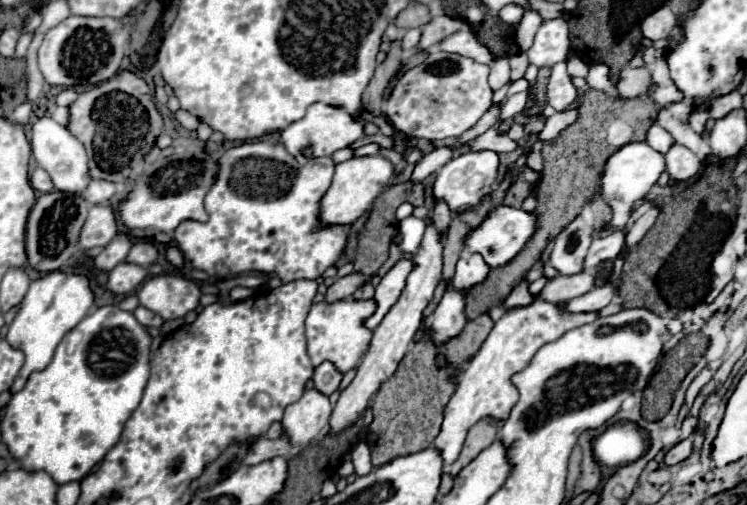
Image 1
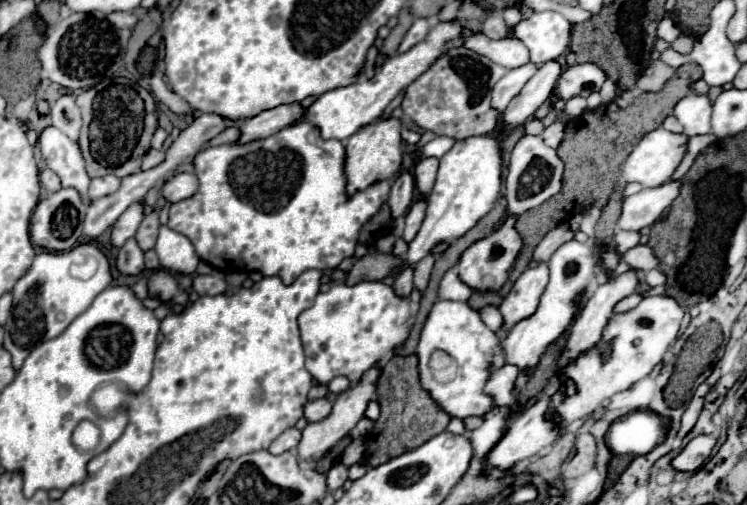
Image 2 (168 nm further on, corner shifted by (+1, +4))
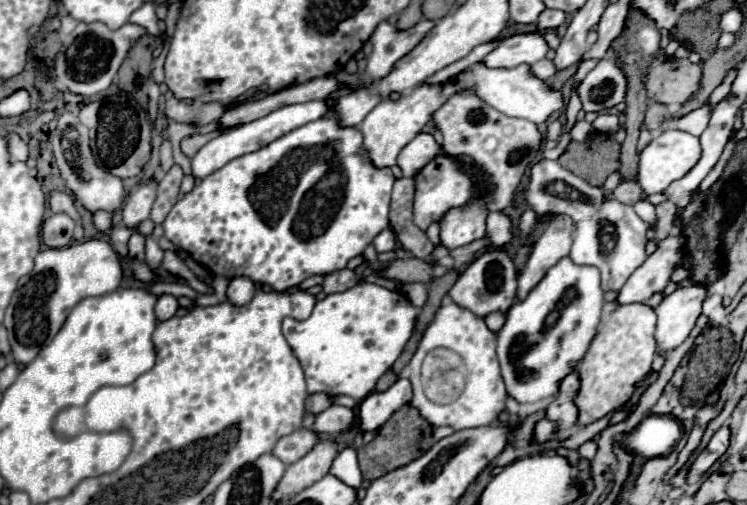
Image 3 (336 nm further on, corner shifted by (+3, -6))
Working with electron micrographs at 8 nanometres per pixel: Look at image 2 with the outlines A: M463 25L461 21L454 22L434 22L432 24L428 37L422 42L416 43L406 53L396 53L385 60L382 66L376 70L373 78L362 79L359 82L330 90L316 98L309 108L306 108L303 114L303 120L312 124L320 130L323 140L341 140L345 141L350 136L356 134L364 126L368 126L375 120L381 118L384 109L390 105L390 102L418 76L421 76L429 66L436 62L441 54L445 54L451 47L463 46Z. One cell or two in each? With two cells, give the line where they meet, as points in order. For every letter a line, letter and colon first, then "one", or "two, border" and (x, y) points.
A: one

